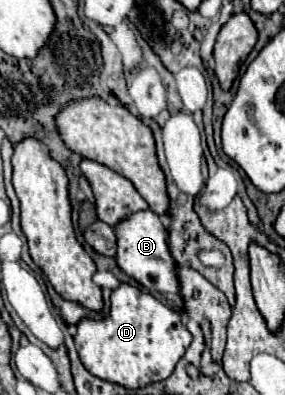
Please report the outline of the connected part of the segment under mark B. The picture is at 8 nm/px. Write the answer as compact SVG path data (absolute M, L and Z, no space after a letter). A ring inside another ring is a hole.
M141 210L135 214L129 214L121 222L113 226L117 236L117 266L121 272L137 280L143 288L151 292L179 292L179 282L175 274L175 262L171 258L169 246L167 246L167 230L161 224L159 216L151 210Z

